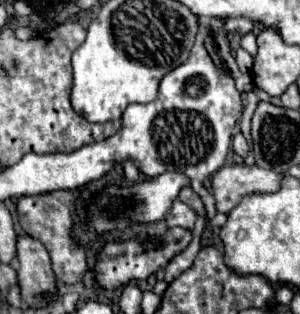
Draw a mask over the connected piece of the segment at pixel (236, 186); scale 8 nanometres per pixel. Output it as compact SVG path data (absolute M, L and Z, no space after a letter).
M232 164L222 166L212 176L212 190L216 198L218 212L230 212L244 196L262 194L262 192L278 192L284 174L264 170L258 166Z

